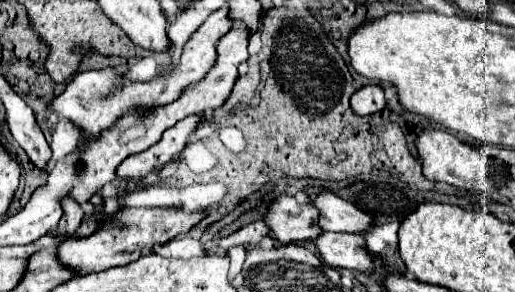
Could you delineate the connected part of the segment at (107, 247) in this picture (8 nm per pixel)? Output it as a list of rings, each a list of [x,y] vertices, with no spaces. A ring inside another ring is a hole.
[[[135,207],[123,209],[97,233],[85,239],[69,239],[59,247],[59,259],[67,263],[77,273],[93,273],[103,271],[117,265],[127,265],[137,261],[143,255],[143,249],[153,251],[155,247],[165,245],[173,237],[187,233],[205,217],[203,211],[183,211],[179,207]]]

